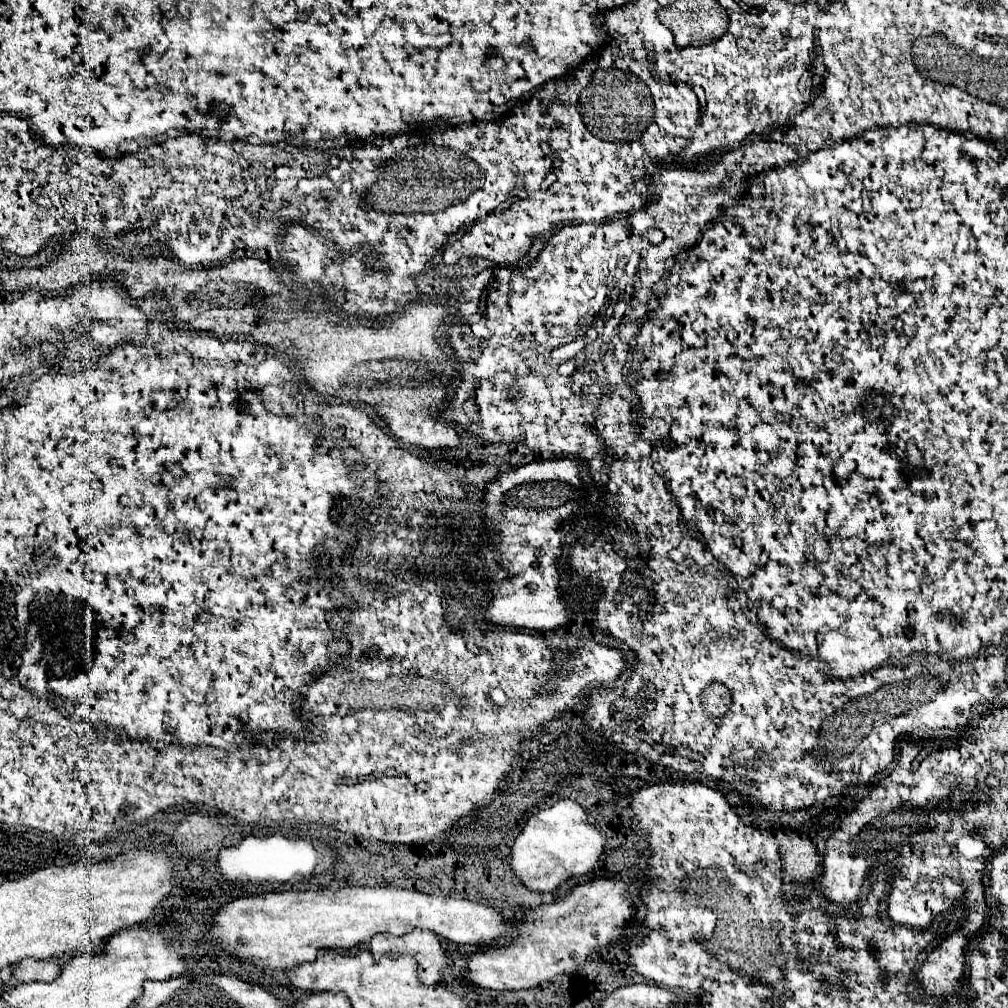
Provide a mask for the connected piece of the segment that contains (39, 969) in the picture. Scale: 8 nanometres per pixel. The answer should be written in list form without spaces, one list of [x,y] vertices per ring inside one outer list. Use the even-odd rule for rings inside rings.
[[[52,958],[52,960],[22,960],[16,964],[14,980],[16,982],[52,982],[56,974],[60,974],[62,966]]]

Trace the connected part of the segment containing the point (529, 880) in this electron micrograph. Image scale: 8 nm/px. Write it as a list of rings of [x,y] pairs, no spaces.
[[[562,798],[554,806],[534,814],[512,846],[510,866],[514,874],[536,892],[554,892],[570,878],[586,876],[600,862],[606,846],[606,832],[588,822],[588,812],[574,800]]]

